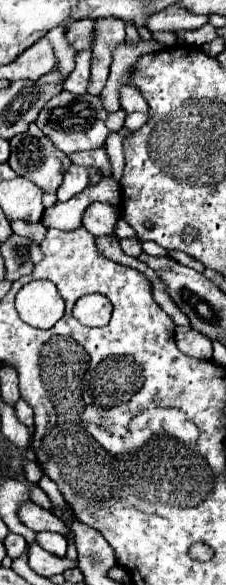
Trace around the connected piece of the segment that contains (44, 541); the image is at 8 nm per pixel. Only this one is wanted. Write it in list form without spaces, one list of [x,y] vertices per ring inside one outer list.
[[[37,532],[37,540],[35,540],[41,548],[45,548],[47,552],[53,552],[57,556],[65,556],[65,548],[67,548],[67,538],[55,532]]]

